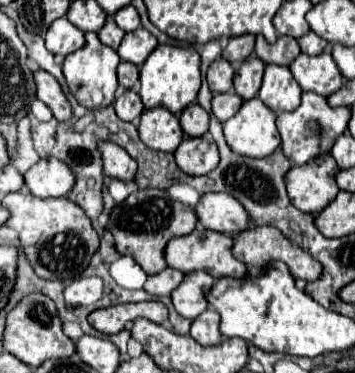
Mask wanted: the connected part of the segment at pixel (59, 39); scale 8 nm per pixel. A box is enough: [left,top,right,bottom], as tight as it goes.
[46,16,84,56]

